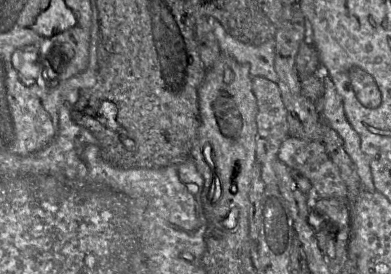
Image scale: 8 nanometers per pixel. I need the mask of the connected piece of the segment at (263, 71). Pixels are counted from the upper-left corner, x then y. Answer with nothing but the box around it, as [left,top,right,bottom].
[208,17,279,84]

